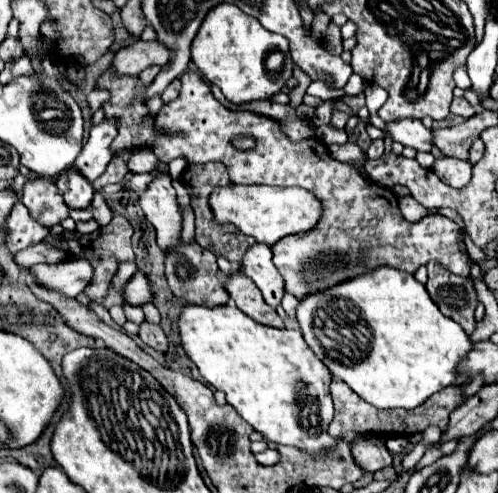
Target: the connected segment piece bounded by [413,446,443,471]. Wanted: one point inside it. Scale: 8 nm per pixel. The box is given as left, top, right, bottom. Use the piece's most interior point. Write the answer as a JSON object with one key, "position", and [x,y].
{"position":[432,453]}

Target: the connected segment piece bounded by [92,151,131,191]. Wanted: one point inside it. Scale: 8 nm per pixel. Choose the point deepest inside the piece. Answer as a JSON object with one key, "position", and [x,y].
{"position":[116,170]}

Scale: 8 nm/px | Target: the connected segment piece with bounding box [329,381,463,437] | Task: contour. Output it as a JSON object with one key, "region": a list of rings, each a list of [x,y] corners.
{"region":[[[343,381],[331,383],[331,395],[333,395],[333,405],[335,405],[335,417],[329,425],[331,437],[339,437],[345,431],[373,431],[373,433],[379,433],[379,435],[401,435],[403,433],[403,435],[409,437],[415,431],[425,431],[429,425],[437,425],[439,429],[445,429],[447,423],[449,423],[449,413],[463,403],[463,397],[461,397],[463,389],[461,387],[443,389],[413,411],[403,411],[403,409],[383,411],[383,409],[377,409],[377,407],[369,405],[367,401],[363,401],[361,397],[357,397],[357,393],[353,393],[353,389],[349,389]]]}

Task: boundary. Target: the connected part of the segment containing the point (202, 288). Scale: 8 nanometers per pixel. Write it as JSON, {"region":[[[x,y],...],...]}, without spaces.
{"region":[[[195,241],[189,245],[181,243],[179,249],[165,255],[165,273],[167,273],[167,281],[169,281],[173,295],[191,305],[217,307],[217,305],[225,305],[229,301],[229,293],[227,293],[225,285],[219,281],[217,271],[219,271],[217,257],[213,253],[209,253],[207,249],[201,249]]]}

